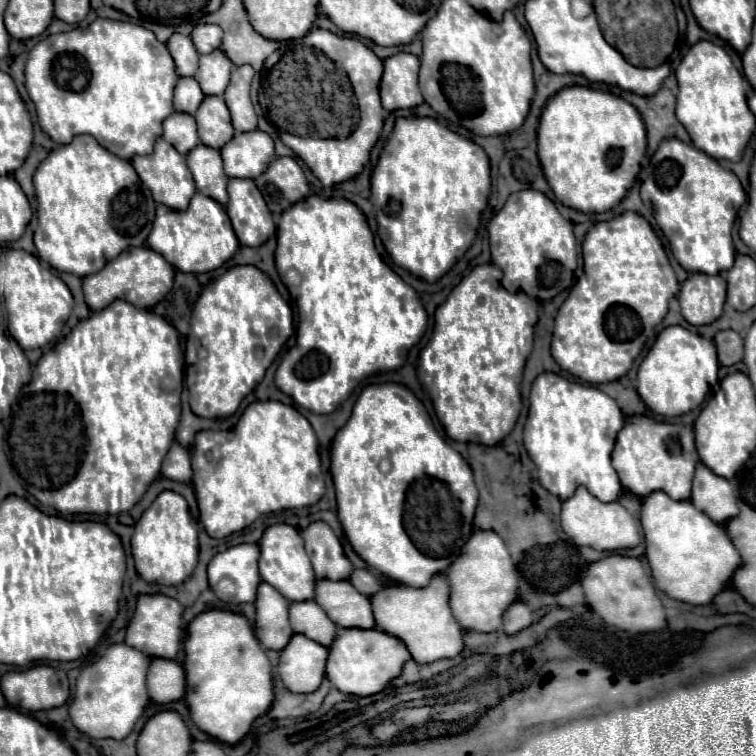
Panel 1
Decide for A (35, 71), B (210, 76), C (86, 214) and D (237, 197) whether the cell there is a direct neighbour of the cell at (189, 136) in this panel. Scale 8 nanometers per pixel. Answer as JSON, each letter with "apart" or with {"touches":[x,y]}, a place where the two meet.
{"A":{"touches":[163,121]},"B":"apart","C":"apart","D":"apart"}

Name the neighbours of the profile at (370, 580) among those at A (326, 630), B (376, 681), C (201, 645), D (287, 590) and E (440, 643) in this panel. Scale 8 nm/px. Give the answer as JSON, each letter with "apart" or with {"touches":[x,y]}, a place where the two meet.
{"A":"apart","B":"apart","C":"apart","D":"apart","E":{"touches":[377,591]}}

